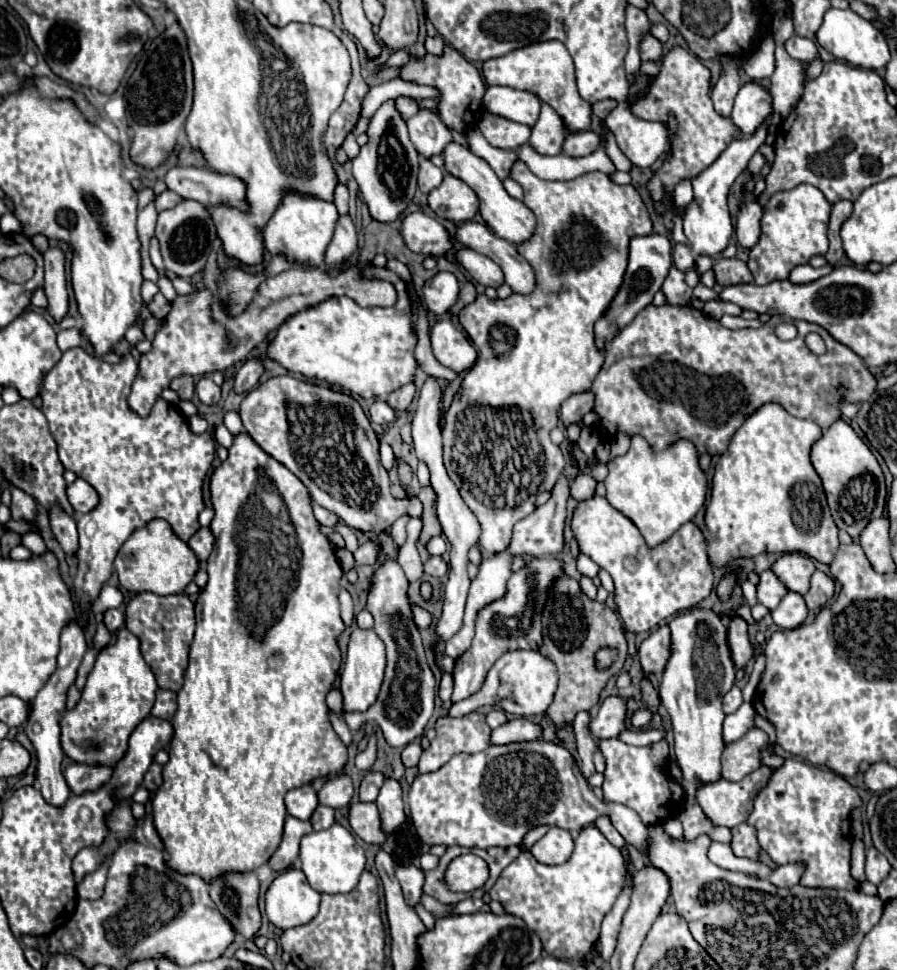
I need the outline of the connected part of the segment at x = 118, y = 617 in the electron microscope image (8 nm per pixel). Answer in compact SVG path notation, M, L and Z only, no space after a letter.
M107 610L105 614L103 614L105 618L103 618L103 622L105 622L105 626L107 626L107 630L113 634L113 632L117 632L119 628L123 628L123 624L125 624L125 616L123 616L123 612L121 610Z

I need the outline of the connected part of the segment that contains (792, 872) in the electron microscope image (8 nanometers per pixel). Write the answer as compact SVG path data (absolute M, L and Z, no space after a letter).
M785 864L785 866L777 866L771 876L769 882L775 884L777 888L793 888L801 878L801 866L799 864Z

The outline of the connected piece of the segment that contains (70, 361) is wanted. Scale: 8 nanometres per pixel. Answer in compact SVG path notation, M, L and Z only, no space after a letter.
M125 340L117 344L117 352L125 356L121 364L107 364L101 358L93 358L83 348L71 348L63 354L59 364L43 378L41 398L43 398L43 414L49 422L49 430L57 442L59 460L79 478L87 480L99 494L99 504L93 512L77 516L79 530L79 570L73 580L73 598L77 606L77 624L81 628L89 626L91 602L97 600L103 584L109 580L113 572L113 560L121 544L131 536L133 530L145 526L153 518L165 518L171 528L177 532L181 540L189 540L201 526L199 514L205 508L203 500L203 482L207 472L215 460L215 440L211 432L195 434L191 432L187 418L167 400L157 398L151 412L147 416L139 416L129 408L127 398L131 392L131 384L139 376L139 366L129 352L121 352L121 348L129 348Z

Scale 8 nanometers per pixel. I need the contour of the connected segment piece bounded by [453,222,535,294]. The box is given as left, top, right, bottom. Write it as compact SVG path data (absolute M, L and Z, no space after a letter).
M465 222L455 228L453 238L463 246L481 252L495 260L505 274L505 282L511 286L513 292L531 292L535 286L535 274L529 262L517 252L515 244L499 238L487 226L477 222Z

